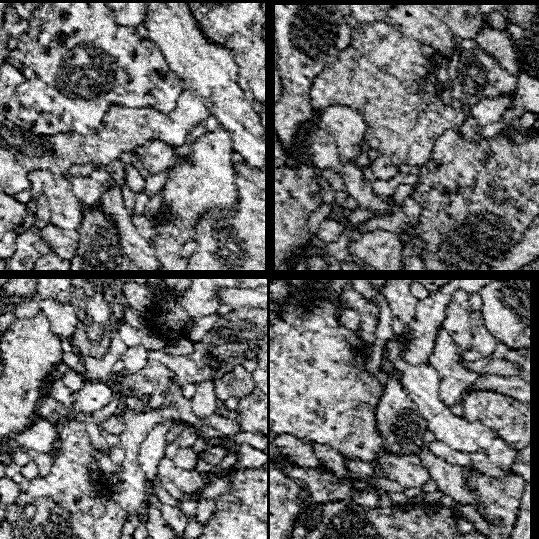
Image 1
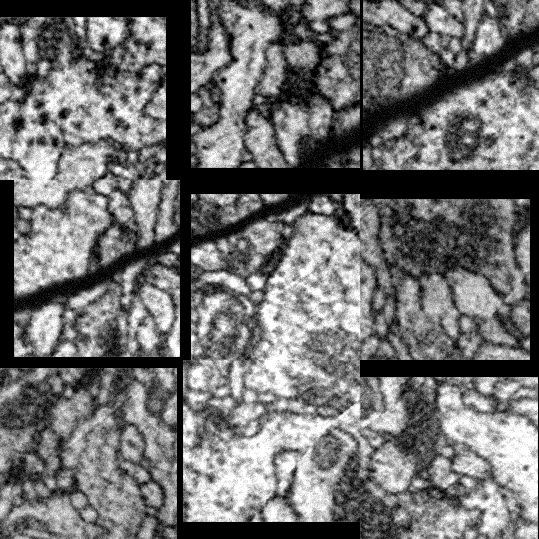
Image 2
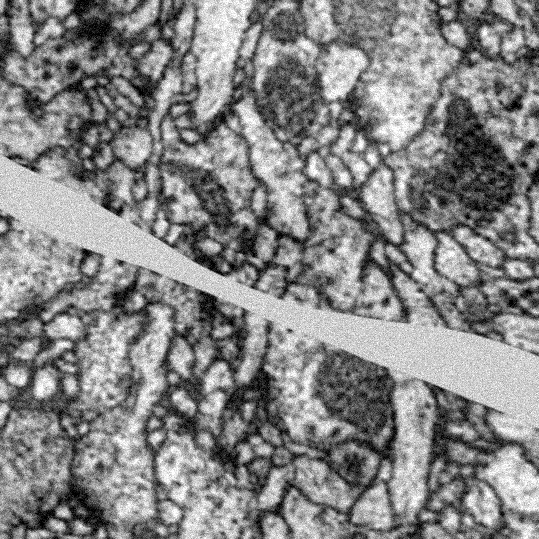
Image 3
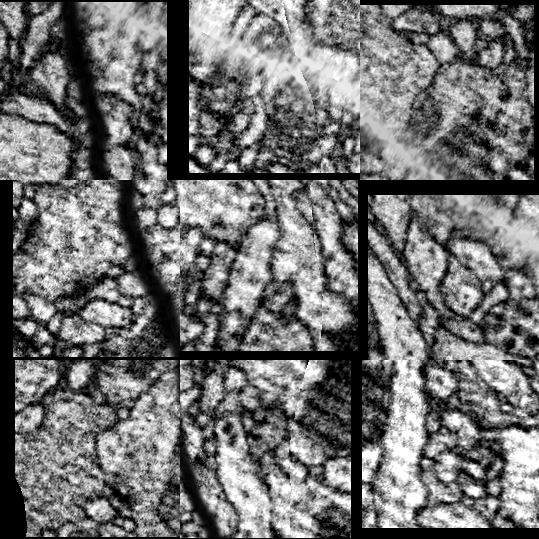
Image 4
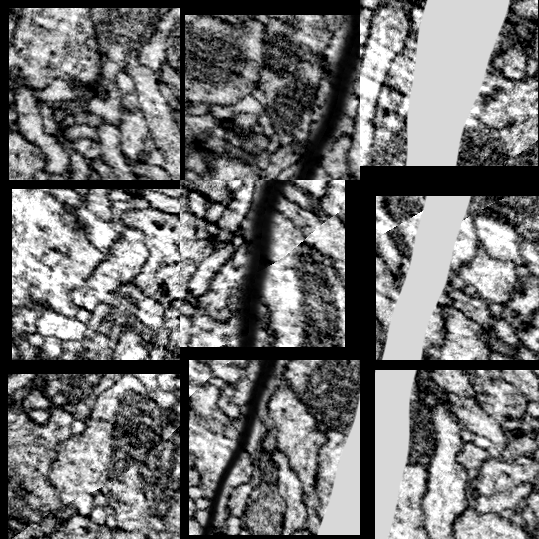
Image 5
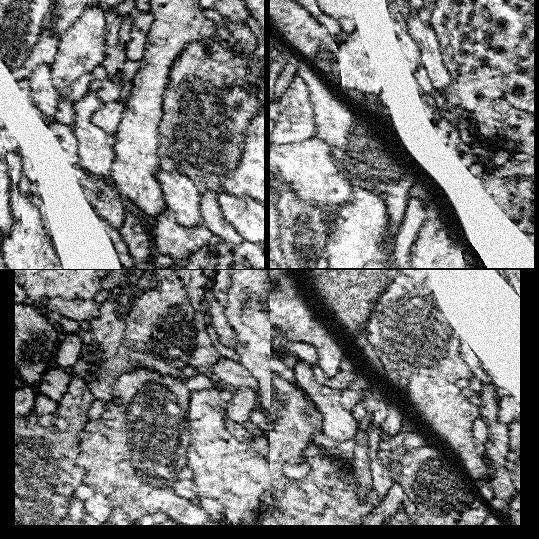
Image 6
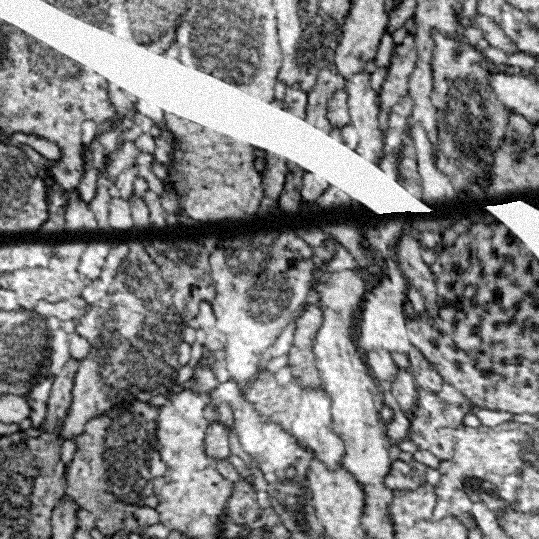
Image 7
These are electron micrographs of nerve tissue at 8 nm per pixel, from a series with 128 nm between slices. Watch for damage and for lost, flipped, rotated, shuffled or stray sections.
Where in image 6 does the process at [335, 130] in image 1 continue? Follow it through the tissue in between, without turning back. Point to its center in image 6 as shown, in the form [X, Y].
[80, 50]

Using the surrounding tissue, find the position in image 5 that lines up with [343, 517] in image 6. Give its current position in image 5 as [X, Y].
[75, 273]

